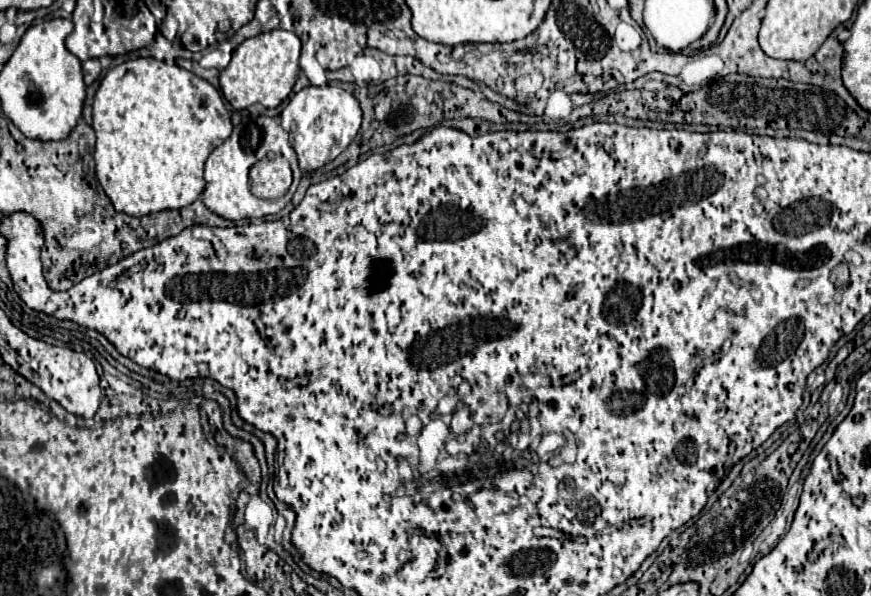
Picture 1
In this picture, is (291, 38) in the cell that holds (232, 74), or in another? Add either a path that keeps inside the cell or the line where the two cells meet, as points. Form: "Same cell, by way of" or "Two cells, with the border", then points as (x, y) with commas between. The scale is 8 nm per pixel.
Same cell, by way of (233, 72), (242, 52), (267, 53), (276, 35)

